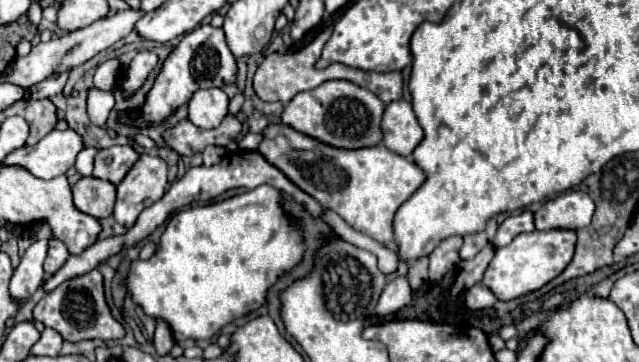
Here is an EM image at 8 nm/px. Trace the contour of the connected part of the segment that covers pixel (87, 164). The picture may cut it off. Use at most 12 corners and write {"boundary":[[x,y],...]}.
{"boundary":[[83,149],[77,155],[75,169],[81,177],[93,171],[97,149]]}

